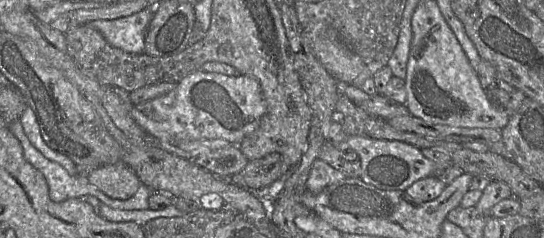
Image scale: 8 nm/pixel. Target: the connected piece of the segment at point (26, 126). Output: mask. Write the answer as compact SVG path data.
M27 106L20 116L24 133L31 144L47 159L60 164L70 175L79 176L77 165L64 154L51 149L43 140L33 110Z

